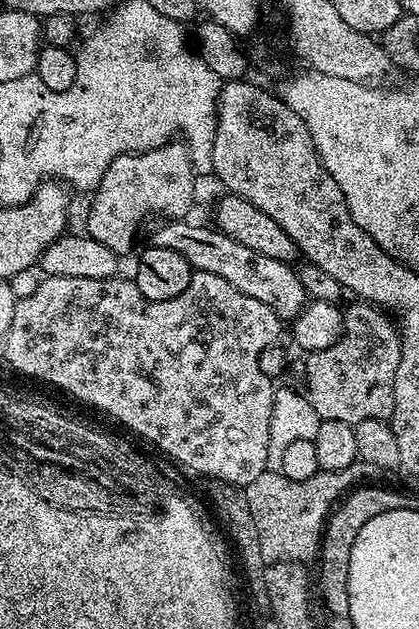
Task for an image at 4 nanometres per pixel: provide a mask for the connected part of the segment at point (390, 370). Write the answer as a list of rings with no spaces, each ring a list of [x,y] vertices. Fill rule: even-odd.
[[[354,302],[349,309],[345,309],[342,318],[342,337],[328,350],[309,353],[305,357],[306,382],[305,391],[310,397],[312,410],[321,420],[332,422],[348,422],[356,425],[368,418],[389,421],[394,409],[394,379],[396,378],[396,366],[400,366],[400,350],[402,349],[402,337],[397,323],[390,320],[383,309],[369,302]]]

